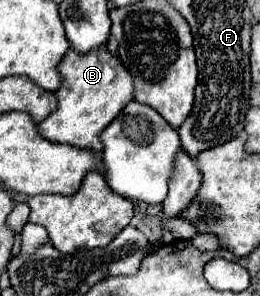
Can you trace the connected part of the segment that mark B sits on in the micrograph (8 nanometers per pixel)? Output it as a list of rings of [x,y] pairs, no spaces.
[[[106,46],[90,50],[88,54],[76,54],[68,50],[58,64],[62,76],[60,88],[54,92],[56,110],[38,124],[38,134],[54,144],[68,144],[82,150],[100,152],[100,132],[118,116],[122,106],[134,98],[134,86],[130,72],[120,64],[116,56],[108,52]]]

